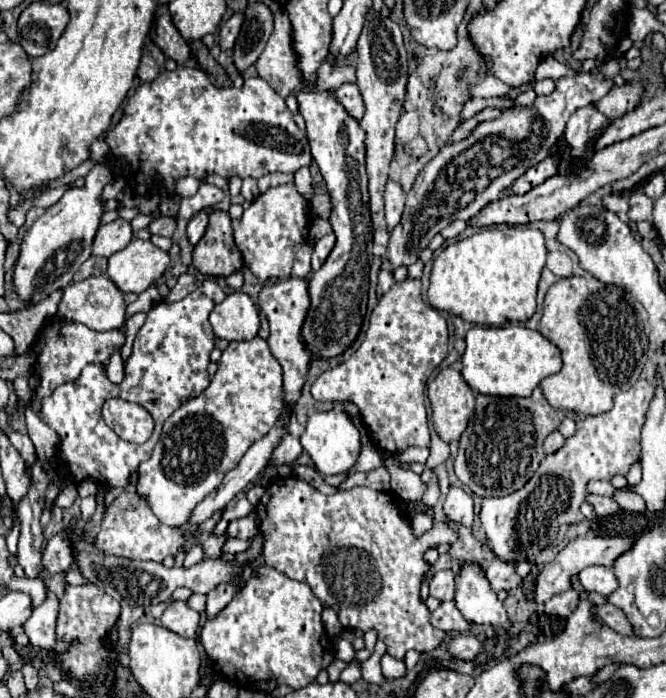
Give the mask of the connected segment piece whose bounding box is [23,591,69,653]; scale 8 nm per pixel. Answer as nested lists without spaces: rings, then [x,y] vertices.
[[[47,591],[45,603],[39,605],[23,625],[33,647],[49,649],[49,651],[55,651],[55,653],[65,653],[69,649],[69,643],[61,641],[55,635],[57,611],[59,611],[59,599],[55,597],[53,591]]]

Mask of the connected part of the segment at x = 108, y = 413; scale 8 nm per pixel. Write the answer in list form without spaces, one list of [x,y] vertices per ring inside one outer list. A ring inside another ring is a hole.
[[[117,399],[117,403],[107,401],[103,405],[105,423],[125,441],[145,443],[153,433],[153,419],[141,405],[125,403]]]

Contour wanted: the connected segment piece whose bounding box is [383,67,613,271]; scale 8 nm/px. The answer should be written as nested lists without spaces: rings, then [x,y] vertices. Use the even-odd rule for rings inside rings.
[[[599,67],[595,71],[589,73],[581,73],[579,77],[561,77],[555,81],[555,91],[547,97],[537,97],[537,101],[533,103],[533,107],[513,107],[501,113],[501,117],[497,117],[495,121],[483,121],[475,127],[475,131],[465,137],[463,141],[455,143],[455,145],[447,145],[439,151],[439,155],[435,159],[431,159],[417,175],[413,187],[407,191],[405,197],[405,213],[401,223],[393,229],[391,239],[389,239],[389,247],[387,247],[387,263],[383,263],[383,269],[395,271],[399,265],[411,265],[419,259],[419,251],[423,251],[429,241],[433,239],[435,233],[439,233],[443,227],[447,227],[451,221],[469,221],[473,219],[485,205],[489,205],[491,201],[497,201],[501,197],[501,193],[511,187],[511,183],[521,177],[529,167],[537,165],[539,161],[543,161],[555,147],[557,141],[561,141],[565,125],[569,121],[569,117],[581,107],[581,105],[589,105],[593,101],[599,101],[605,93],[609,93],[609,89],[613,87],[611,79],[605,79],[599,73]]]

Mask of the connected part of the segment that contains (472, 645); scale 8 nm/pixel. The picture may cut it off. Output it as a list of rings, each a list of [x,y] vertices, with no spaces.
[[[463,633],[449,641],[449,651],[459,659],[475,659],[475,655],[481,651],[481,641],[471,633]]]

